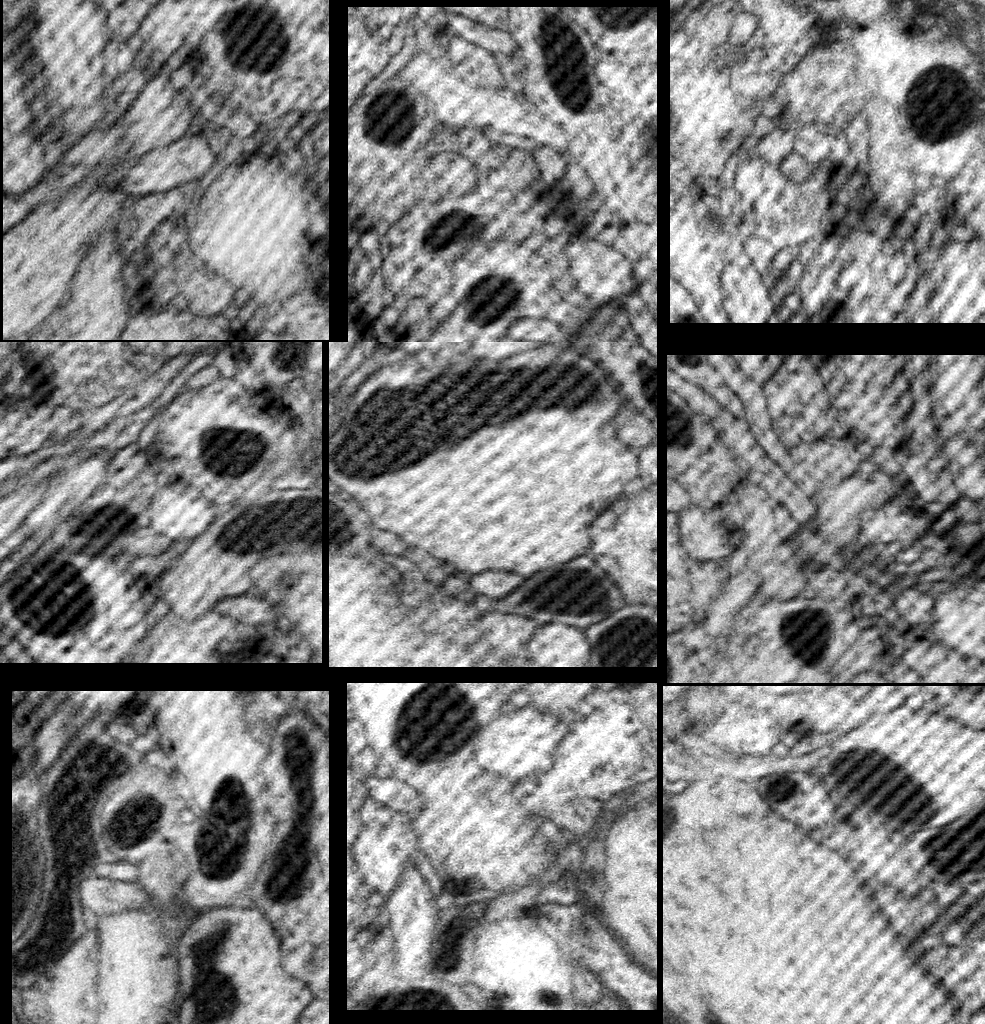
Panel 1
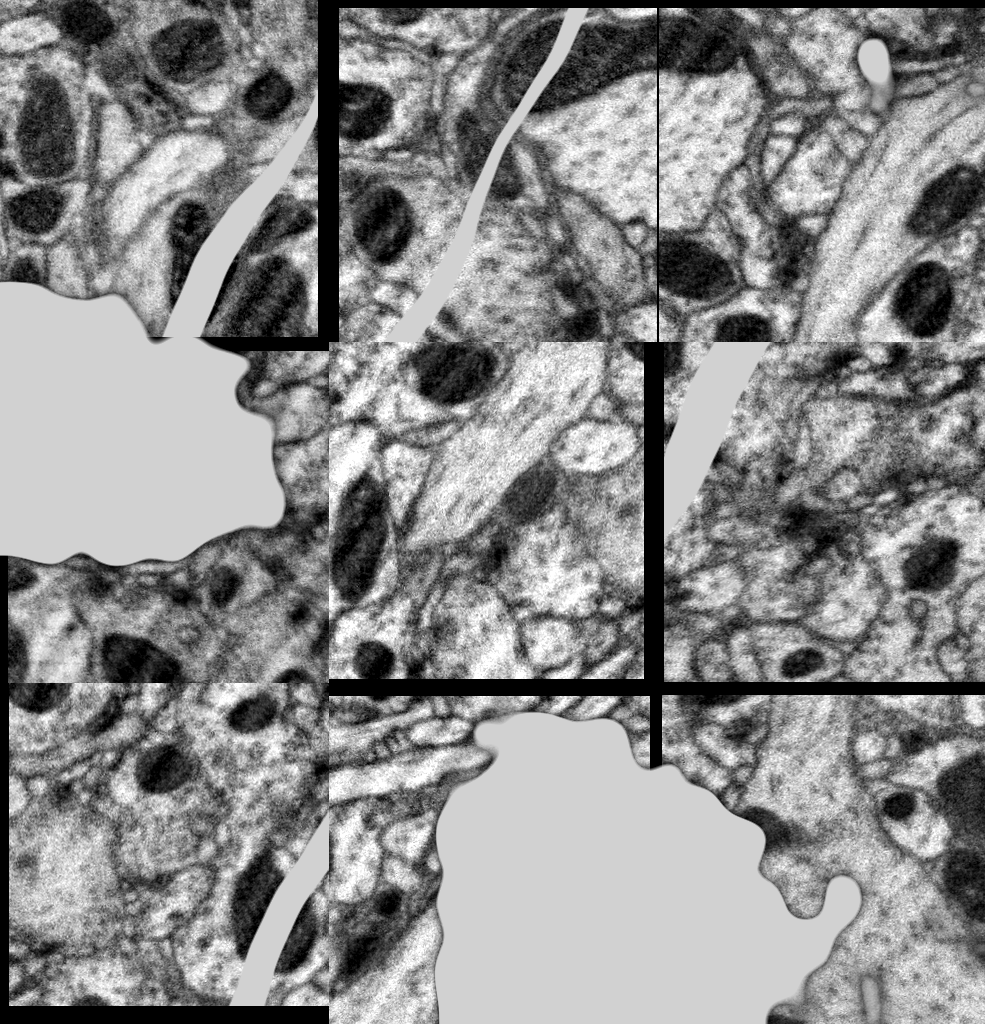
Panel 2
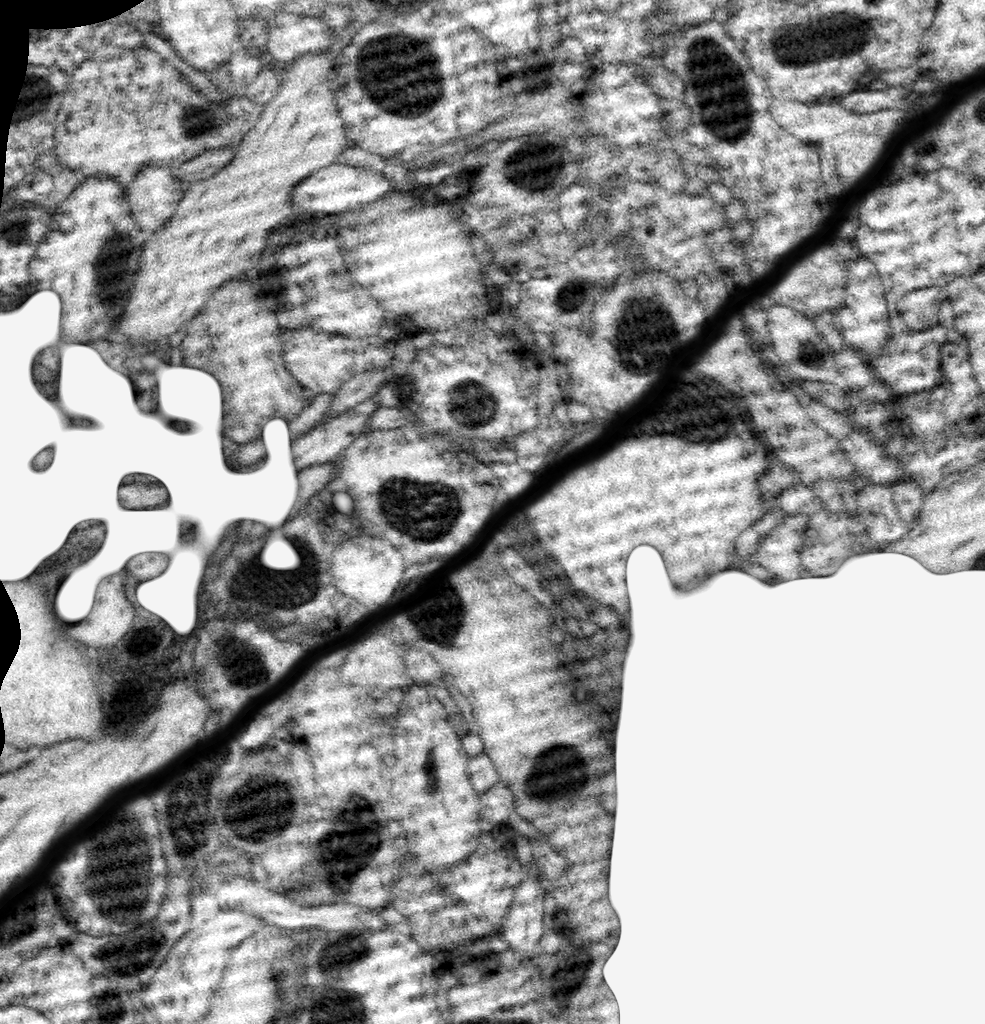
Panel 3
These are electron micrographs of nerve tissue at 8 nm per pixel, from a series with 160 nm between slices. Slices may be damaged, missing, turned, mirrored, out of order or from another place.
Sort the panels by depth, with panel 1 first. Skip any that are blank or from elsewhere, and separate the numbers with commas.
1, 3, 2

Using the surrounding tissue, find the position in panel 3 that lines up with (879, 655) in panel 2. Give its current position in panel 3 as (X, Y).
(888, 346)

